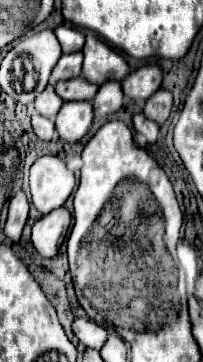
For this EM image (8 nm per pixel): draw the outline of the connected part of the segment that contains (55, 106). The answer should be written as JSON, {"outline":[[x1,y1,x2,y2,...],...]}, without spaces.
{"outline":[[49,83,47,89,45,89,43,93,39,93,37,99,35,99,35,109,37,109,37,113,41,113,43,117,49,117,49,119,55,119,55,115,57,115,59,109,61,109,61,105,63,105,63,99,55,93,55,89,53,89,51,83]]}

